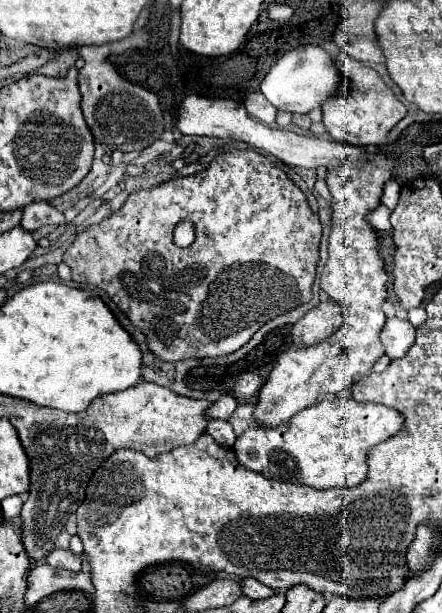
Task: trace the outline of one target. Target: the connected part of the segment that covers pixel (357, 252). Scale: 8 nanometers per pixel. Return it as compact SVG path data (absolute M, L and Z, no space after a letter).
M339 165L327 173L327 187L333 197L333 227L329 237L329 259L321 271L321 285L335 285L335 299L347 307L347 319L327 341L313 347L291 345L277 357L277 365L259 391L255 409L255 419L263 427L289 421L293 413L315 405L321 393L341 393L345 387L351 387L355 375L367 375L373 363L383 357L379 333L385 325L385 313L381 305L387 299L385 283L389 277L377 253L379 237L367 221L367 213L381 203L379 197L389 177L391 173L377 165Z

